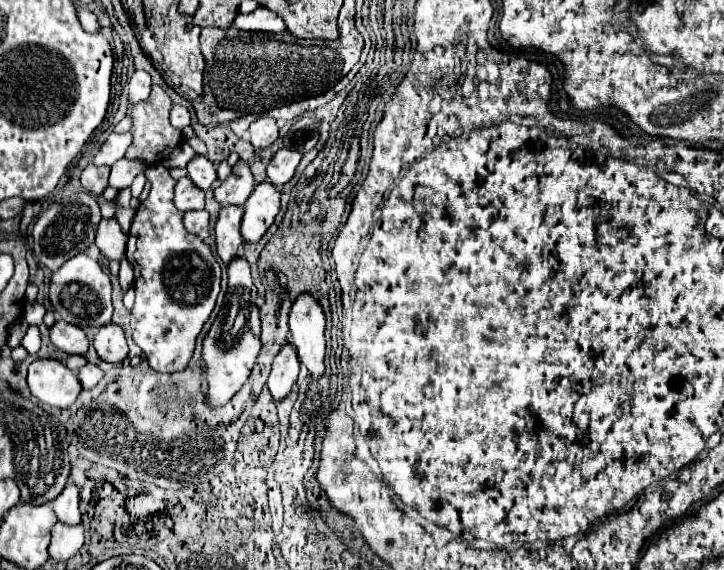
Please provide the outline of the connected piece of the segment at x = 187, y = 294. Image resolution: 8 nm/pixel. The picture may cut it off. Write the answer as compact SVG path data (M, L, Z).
M155 163L145 171L147 181L153 185L149 197L137 207L137 213L131 223L129 239L127 239L127 261L135 269L135 305L131 309L131 329L133 341L145 353L149 365L159 373L175 373L183 371L195 351L195 339L201 333L205 321L209 319L221 283L221 267L213 257L209 245L205 245L197 235L191 235L183 227L183 213L173 205L173 187L167 167L163 163Z

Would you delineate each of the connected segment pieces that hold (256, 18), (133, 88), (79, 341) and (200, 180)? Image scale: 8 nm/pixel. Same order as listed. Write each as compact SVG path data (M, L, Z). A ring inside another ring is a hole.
M257 7L253 13L237 13L237 19L233 21L235 27L247 29L247 31L269 31L279 33L285 31L285 23L281 17L277 17L267 7Z
M135 71L129 79L129 103L145 101L151 93L151 75L147 71Z
M57 321L53 327L51 327L51 343L65 351L65 353L77 353L77 355L85 355L87 353L87 347L89 347L89 339L85 335L85 331L73 327L71 323L65 323L65 321Z
M195 155L189 163L187 163L187 175L189 179L203 191L211 189L217 175L215 175L215 165L209 163L209 159L201 157L201 155Z

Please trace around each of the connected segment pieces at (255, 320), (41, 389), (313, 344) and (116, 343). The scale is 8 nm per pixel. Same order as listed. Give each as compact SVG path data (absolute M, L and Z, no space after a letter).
M245 257L233 259L233 263L229 263L227 273L229 273L229 289L225 293L223 307L217 313L203 341L203 355L201 355L207 367L207 397L211 407L225 405L243 387L261 349L259 341L261 323L259 323L259 309L255 305L257 289L253 285L247 259Z
M35 359L29 365L27 383L33 397L59 409L71 407L83 389L77 375L55 359Z
M307 291L297 295L289 313L289 329L291 343L299 353L299 361L307 365L311 379L317 379L325 371L325 313L315 295Z
M107 323L105 327L101 327L99 333L93 339L93 345L95 345L99 357L105 359L105 361L111 361L111 363L123 361L129 353L125 333L115 323Z

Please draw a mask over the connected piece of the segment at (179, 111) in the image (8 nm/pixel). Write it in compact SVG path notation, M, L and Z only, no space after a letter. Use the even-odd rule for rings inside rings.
M177 103L173 105L173 109L171 109L171 125L177 127L177 129L183 129L183 127L189 125L189 111L187 111L187 107L177 105Z

